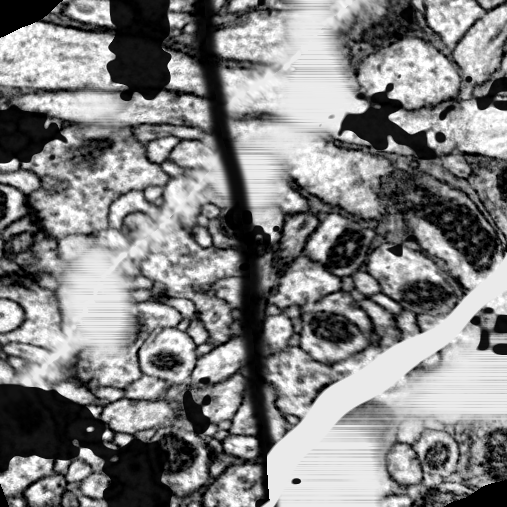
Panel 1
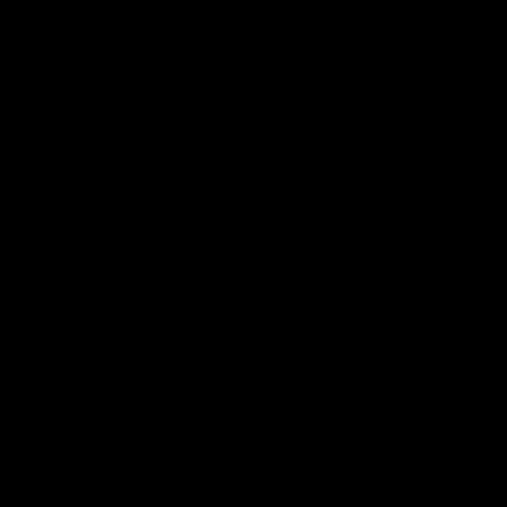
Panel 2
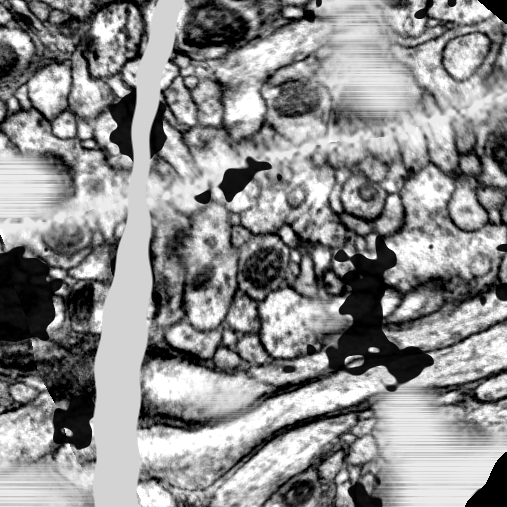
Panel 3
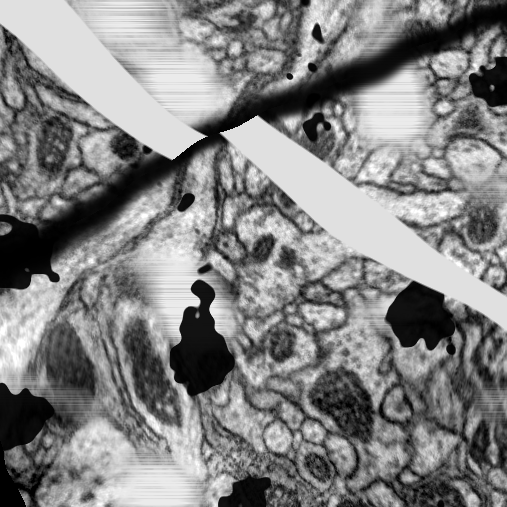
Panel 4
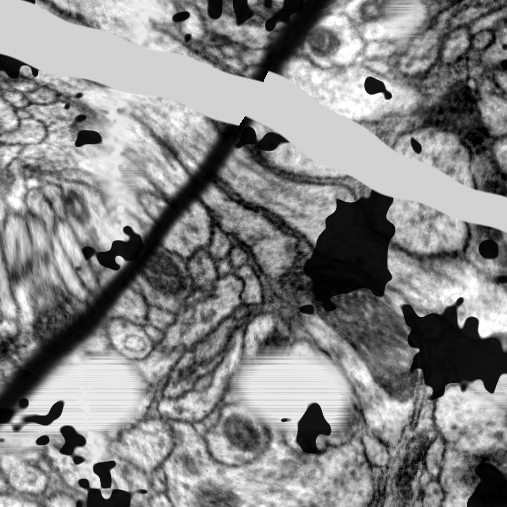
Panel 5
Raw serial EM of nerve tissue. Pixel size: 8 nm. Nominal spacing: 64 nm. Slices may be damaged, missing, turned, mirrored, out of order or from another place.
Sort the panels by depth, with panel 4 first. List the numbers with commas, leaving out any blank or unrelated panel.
4, 1, 3, 5

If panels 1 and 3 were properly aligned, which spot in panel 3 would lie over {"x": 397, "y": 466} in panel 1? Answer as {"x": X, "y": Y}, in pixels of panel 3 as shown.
{"x": 8, "y": 153}

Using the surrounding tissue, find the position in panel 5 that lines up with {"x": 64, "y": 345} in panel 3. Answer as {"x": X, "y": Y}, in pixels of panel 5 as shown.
{"x": 312, "y": 323}

